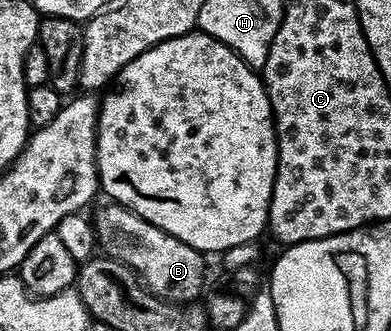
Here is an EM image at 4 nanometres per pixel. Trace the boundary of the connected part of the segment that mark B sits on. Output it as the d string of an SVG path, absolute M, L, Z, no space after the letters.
M114 201L106 205L108 207L93 215L93 234L106 258L117 259L134 269L144 287L158 299L184 304L198 300L204 294L203 278L207 275L203 268L204 252L193 249L193 245L185 245L185 241L165 233L165 229L145 221L127 207L120 207Z

